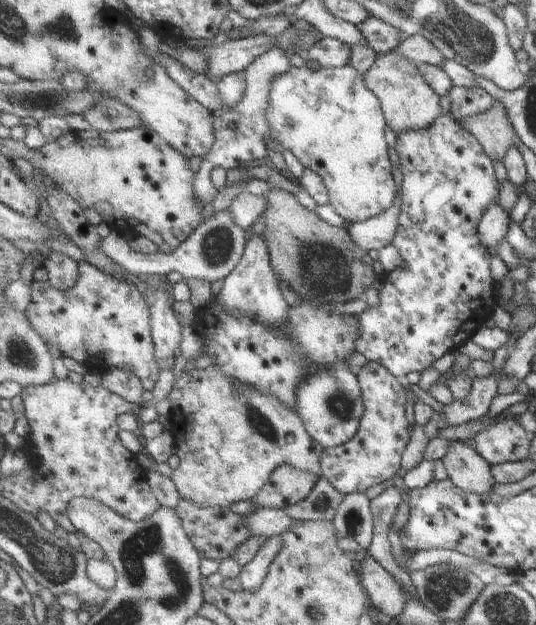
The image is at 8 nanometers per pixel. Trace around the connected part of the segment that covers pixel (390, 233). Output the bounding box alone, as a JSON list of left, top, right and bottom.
[347,194,401,255]

